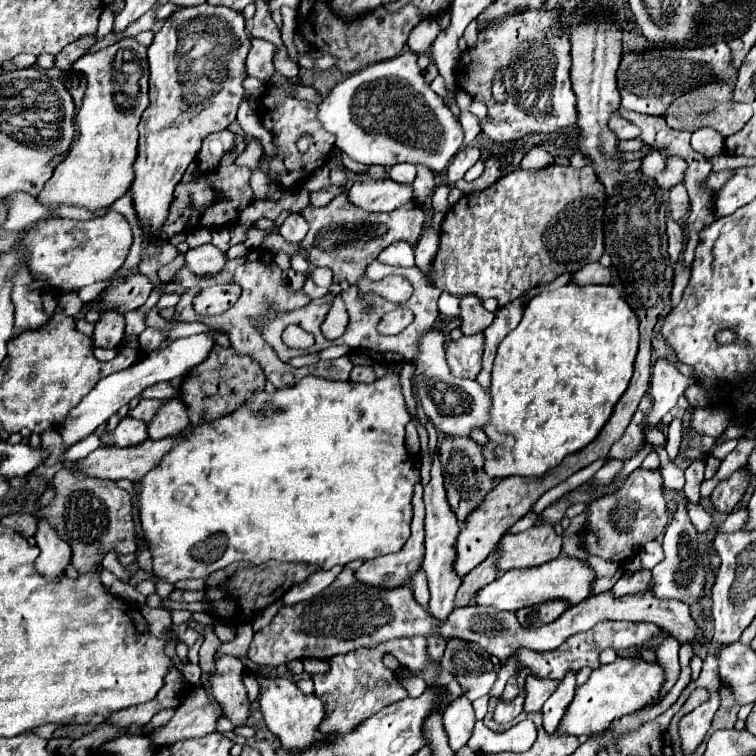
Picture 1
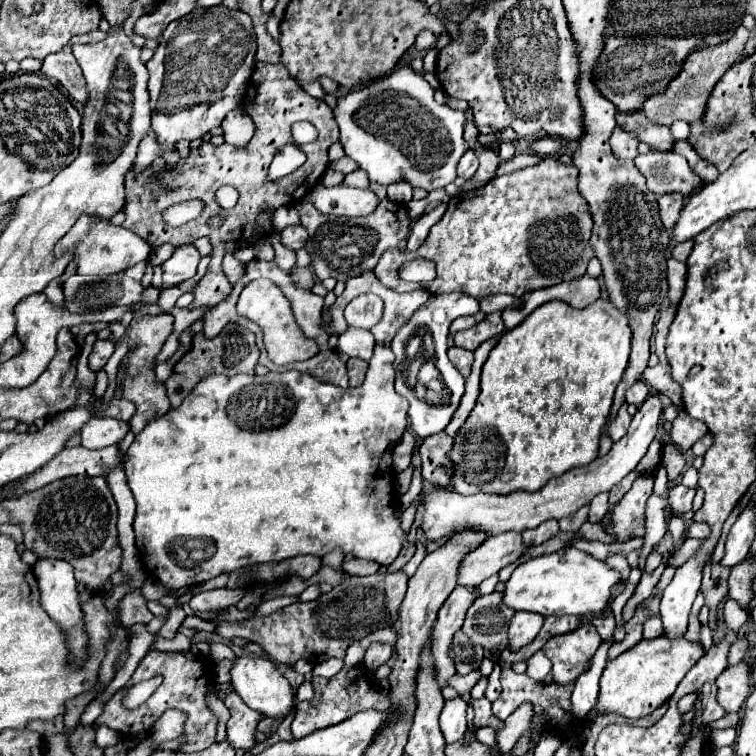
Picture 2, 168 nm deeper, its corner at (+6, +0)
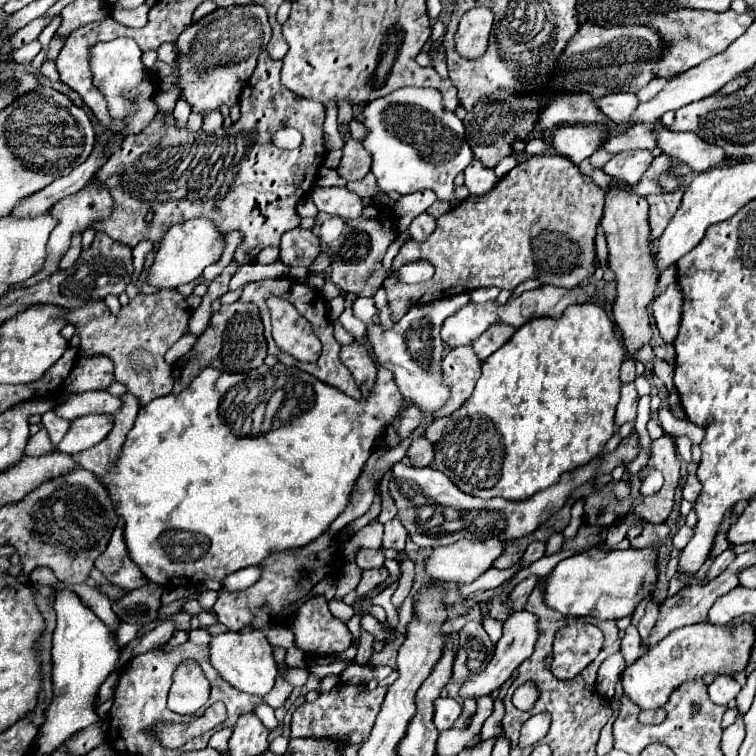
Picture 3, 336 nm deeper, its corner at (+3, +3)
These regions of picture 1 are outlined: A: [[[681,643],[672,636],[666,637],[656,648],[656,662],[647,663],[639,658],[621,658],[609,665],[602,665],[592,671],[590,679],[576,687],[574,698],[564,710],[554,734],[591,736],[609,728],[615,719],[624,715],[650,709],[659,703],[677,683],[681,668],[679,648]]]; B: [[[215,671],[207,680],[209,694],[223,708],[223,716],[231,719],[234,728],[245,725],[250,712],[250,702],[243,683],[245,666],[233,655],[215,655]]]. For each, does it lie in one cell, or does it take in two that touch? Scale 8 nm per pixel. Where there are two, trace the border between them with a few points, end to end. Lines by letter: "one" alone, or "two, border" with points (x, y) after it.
A: two, border (656, 661), (664, 674), (664, 682), (660, 688), (659, 695), (644, 708)
B: one

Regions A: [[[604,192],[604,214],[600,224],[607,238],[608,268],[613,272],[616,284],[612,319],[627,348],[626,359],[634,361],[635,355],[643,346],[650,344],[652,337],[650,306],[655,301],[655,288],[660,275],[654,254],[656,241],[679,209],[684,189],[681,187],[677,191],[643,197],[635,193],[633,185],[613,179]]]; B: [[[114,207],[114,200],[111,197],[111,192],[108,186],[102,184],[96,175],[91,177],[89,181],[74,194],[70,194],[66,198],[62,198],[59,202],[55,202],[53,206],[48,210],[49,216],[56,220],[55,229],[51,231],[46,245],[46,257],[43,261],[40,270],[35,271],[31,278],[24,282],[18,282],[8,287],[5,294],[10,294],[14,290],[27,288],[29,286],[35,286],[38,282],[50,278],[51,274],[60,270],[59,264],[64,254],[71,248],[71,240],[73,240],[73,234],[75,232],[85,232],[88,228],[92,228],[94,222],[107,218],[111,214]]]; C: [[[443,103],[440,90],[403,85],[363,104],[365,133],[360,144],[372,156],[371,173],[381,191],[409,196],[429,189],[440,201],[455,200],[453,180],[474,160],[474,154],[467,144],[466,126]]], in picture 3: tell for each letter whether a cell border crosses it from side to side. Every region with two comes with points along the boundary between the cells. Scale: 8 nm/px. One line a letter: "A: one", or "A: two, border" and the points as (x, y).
A: two, border (646, 197), (649, 207), (648, 224), (650, 236), (655, 241)
B: one
C: one

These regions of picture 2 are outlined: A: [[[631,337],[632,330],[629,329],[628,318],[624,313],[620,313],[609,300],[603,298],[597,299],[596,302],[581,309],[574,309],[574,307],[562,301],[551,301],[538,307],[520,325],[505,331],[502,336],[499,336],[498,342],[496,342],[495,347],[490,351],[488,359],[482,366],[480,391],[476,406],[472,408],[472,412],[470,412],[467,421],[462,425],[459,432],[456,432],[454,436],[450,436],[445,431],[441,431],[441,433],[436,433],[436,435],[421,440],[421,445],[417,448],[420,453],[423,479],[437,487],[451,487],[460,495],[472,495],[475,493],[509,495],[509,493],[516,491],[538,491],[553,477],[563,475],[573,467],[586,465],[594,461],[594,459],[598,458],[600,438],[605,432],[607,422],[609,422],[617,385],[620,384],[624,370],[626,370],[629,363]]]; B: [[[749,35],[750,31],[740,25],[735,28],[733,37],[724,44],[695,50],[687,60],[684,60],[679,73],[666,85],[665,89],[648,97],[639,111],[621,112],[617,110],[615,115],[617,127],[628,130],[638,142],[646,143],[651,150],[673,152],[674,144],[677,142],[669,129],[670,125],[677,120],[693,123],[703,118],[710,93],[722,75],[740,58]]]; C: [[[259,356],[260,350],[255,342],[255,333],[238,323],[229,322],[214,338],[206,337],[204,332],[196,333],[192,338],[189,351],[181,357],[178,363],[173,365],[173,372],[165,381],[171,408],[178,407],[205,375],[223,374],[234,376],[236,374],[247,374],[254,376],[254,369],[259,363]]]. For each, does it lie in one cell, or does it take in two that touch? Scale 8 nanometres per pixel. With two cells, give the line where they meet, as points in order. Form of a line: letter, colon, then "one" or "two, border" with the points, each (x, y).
A: two, border (453, 436), (453, 445), (447, 455), (453, 465), (450, 486)
B: two, border (642, 108), (644, 114), (650, 120), (668, 127)
C: one

